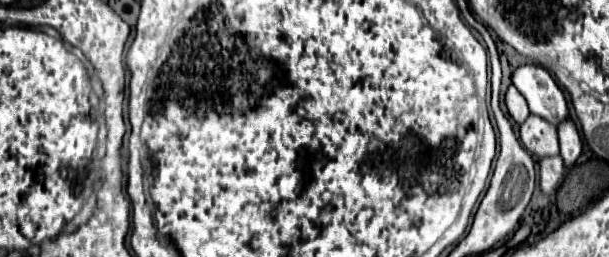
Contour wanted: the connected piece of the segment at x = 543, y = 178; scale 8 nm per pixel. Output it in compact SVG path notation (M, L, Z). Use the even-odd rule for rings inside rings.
M547 157L539 161L539 187L545 195L551 195L557 191L557 187L561 185L563 177L565 177L565 165L563 159L557 157Z

